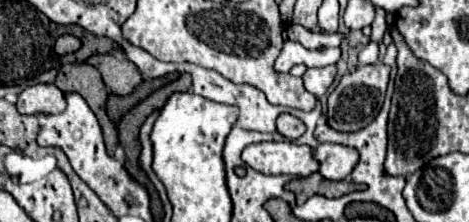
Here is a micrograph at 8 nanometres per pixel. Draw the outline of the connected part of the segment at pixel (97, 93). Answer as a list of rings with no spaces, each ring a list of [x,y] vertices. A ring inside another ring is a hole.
[[[73,63],[67,73],[59,75],[55,79],[55,85],[65,93],[75,91],[75,93],[81,93],[81,97],[85,97],[85,101],[89,103],[89,107],[93,109],[93,113],[97,115],[97,119],[103,127],[105,145],[111,155],[117,147],[117,127],[109,121],[109,117],[105,113],[105,103],[107,103],[109,91],[101,79],[101,73],[87,63]]]

